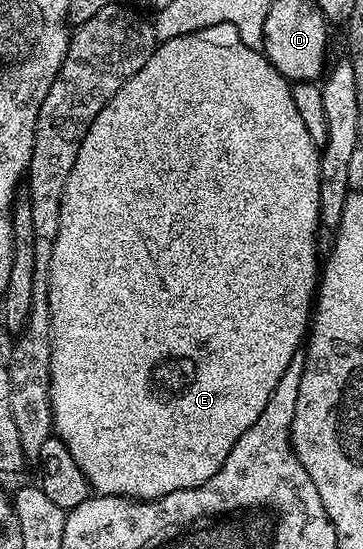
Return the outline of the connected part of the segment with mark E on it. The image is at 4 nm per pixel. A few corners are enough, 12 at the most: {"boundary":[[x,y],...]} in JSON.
{"boundary":[[231,23],[77,149],[54,434],[203,487],[309,335],[320,148]]}

